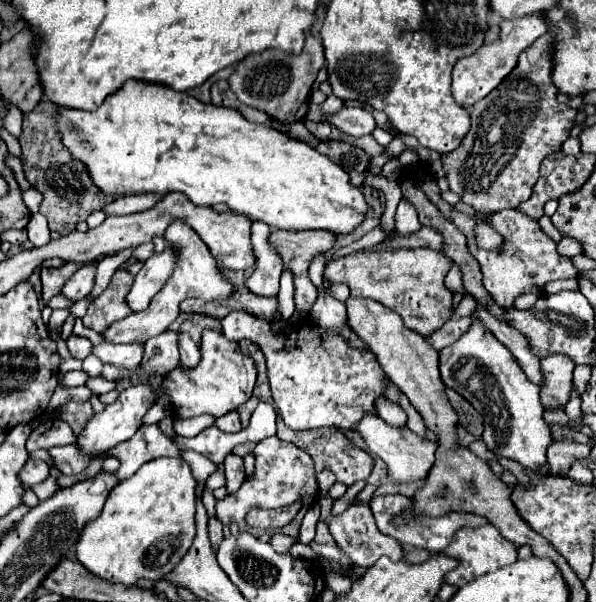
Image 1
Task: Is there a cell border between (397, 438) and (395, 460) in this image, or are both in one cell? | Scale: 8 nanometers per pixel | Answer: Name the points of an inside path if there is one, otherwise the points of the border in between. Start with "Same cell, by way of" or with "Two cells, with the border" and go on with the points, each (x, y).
Same cell, by way of (404, 451)

